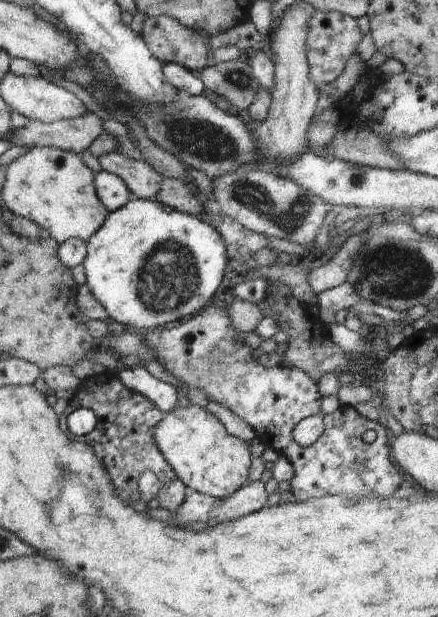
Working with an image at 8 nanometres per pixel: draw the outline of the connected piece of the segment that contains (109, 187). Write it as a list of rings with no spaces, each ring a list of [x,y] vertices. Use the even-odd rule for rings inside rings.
[[[103,170],[97,173],[94,185],[97,196],[109,212],[120,209],[133,199],[128,186],[113,173]]]

